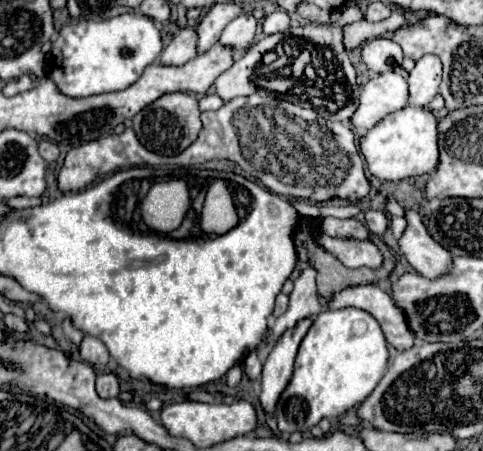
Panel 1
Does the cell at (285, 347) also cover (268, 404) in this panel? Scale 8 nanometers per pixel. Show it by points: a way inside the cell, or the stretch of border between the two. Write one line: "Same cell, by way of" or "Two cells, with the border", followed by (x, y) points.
Same cell, by way of (269, 399)

